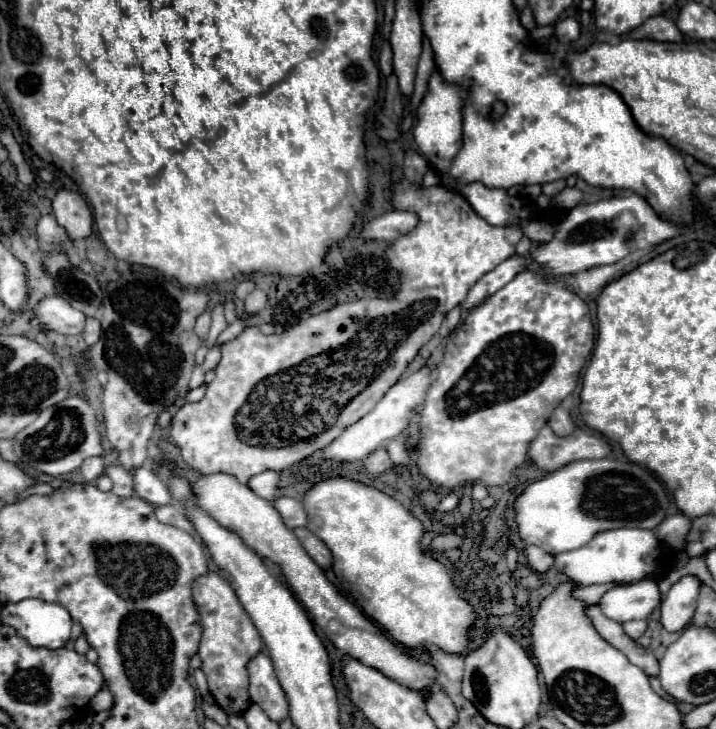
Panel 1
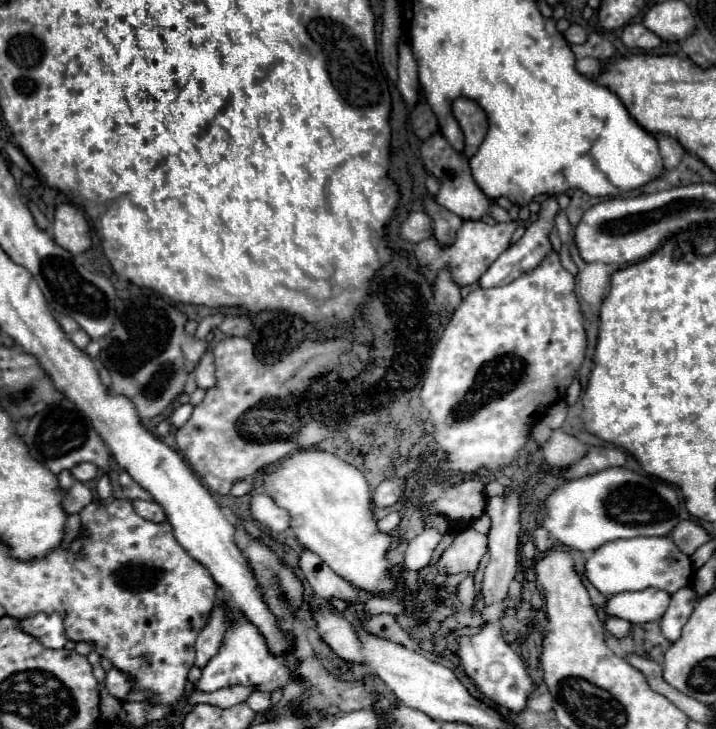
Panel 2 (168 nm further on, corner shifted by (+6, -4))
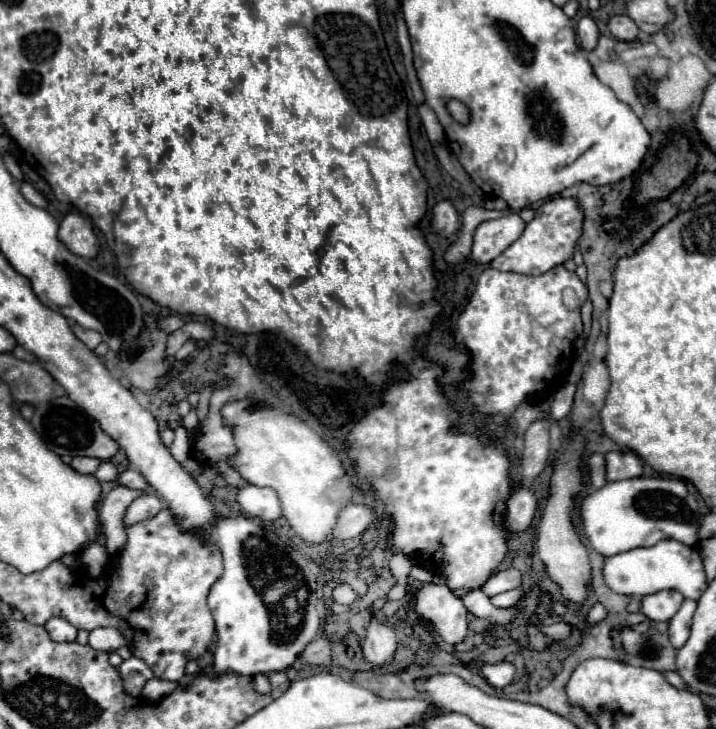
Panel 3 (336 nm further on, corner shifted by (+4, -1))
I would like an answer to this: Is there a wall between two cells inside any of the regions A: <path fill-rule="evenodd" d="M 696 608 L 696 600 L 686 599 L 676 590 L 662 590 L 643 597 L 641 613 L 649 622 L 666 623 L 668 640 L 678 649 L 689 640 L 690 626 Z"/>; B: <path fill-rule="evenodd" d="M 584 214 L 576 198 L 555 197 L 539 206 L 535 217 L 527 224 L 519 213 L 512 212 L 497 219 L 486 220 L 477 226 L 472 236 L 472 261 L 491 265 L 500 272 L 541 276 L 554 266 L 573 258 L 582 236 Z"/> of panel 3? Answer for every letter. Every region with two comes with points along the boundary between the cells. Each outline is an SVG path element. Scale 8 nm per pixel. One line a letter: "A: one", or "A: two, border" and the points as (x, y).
A: two, border (685, 598), (676, 611), (666, 623)
B: two, border (526, 224), (520, 234), (490, 264)

